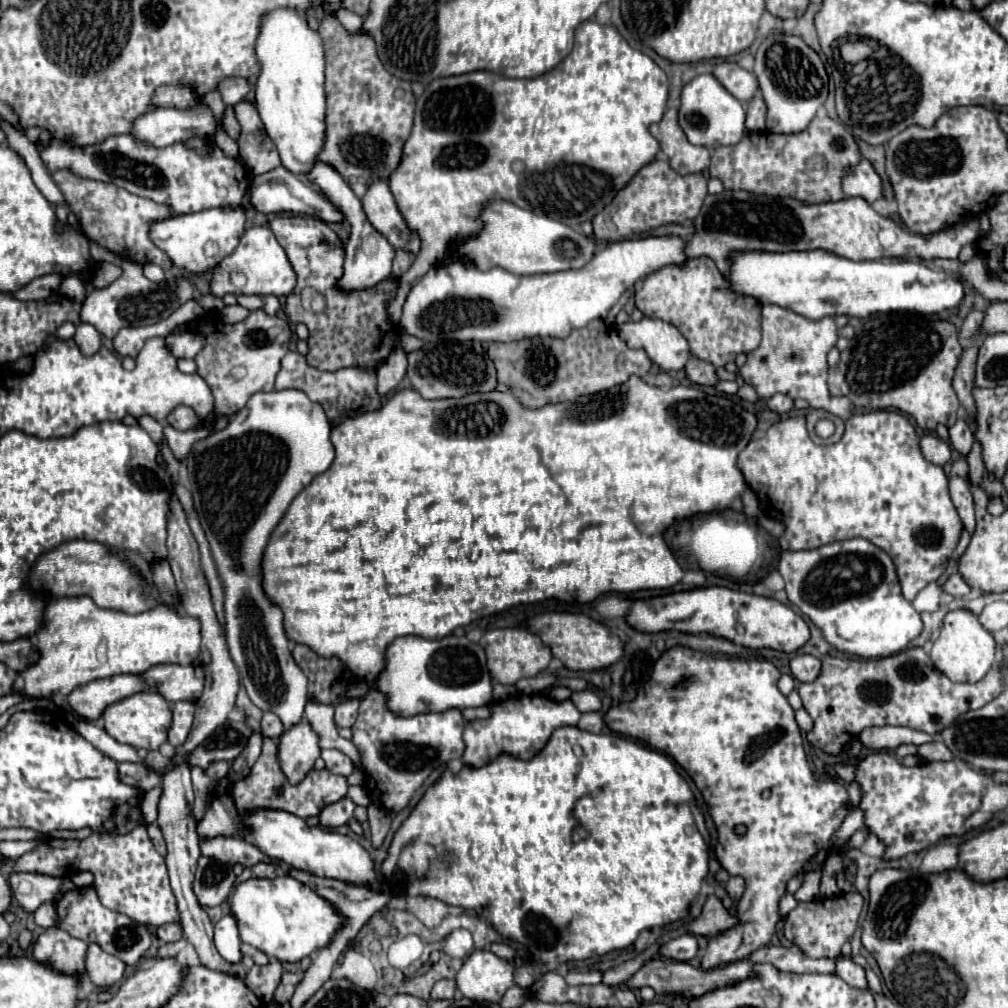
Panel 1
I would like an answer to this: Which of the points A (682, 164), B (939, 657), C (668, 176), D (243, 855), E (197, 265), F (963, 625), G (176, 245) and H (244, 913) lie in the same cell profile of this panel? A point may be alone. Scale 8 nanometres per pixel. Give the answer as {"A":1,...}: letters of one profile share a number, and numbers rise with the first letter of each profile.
{"A":1,"B":2,"C":3,"D":4,"E":5,"F":2,"G":5,"H":6}

